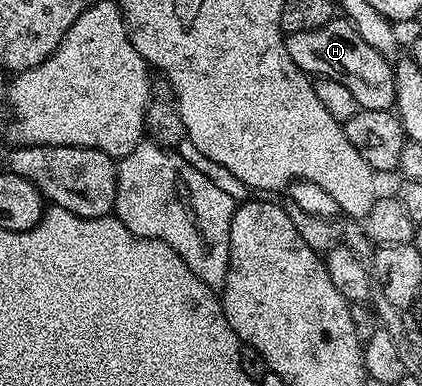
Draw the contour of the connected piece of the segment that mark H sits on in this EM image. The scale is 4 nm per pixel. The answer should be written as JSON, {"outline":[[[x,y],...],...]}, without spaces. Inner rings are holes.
{"outline":[[[333,19],[320,29],[287,34],[286,51],[303,73],[313,78],[339,79],[362,109],[392,109],[396,103],[394,65],[385,54],[361,42],[358,31],[346,19]]]}

